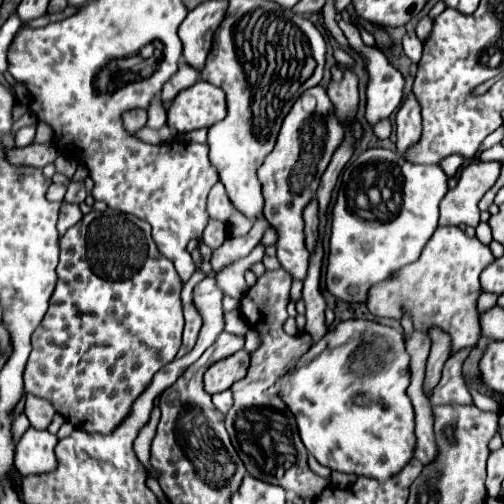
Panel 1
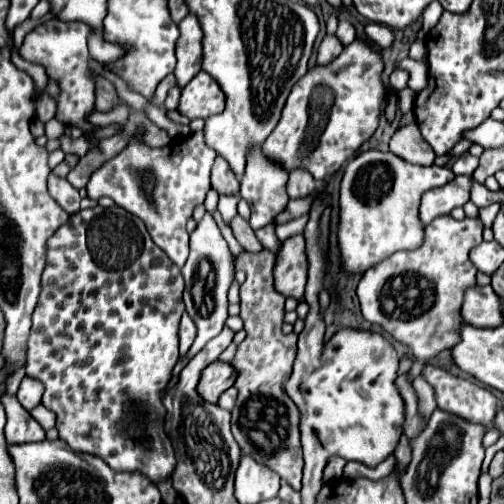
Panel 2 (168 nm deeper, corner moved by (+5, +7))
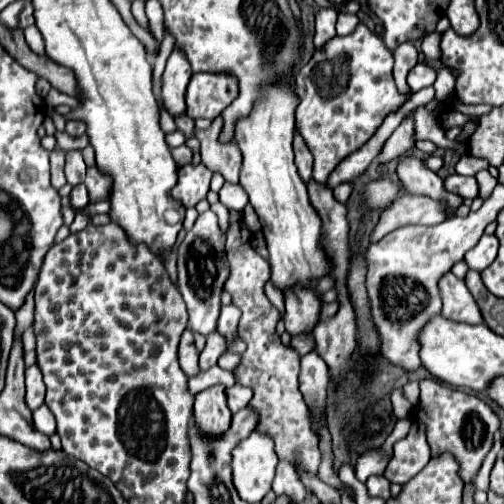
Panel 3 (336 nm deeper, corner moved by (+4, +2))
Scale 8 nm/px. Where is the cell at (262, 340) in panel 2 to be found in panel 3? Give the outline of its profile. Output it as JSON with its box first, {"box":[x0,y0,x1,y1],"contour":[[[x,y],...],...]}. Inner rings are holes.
{"box":[223,210,321,472],"contour":[[[231,210],[229,230],[227,230],[227,242],[225,242],[225,254],[229,262],[229,278],[225,280],[223,292],[231,294],[231,304],[241,310],[241,322],[239,322],[239,336],[247,344],[247,350],[243,354],[241,366],[237,366],[235,376],[237,382],[243,386],[253,388],[251,406],[259,414],[257,430],[267,432],[275,440],[275,452],[279,458],[293,460],[293,454],[299,452],[303,464],[317,472],[317,466],[321,462],[321,452],[317,448],[317,434],[311,430],[309,422],[309,408],[299,392],[299,354],[293,348],[285,348],[275,332],[275,326],[279,322],[277,308],[269,302],[265,296],[265,284],[269,280],[269,262],[261,258],[249,244],[251,230],[247,228],[243,220],[243,212]]]}

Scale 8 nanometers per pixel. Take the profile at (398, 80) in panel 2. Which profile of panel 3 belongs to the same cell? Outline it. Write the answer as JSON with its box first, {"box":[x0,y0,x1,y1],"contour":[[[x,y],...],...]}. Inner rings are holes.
{"box":[407,62,437,92],"contour":[[[419,62],[415,68],[411,68],[411,72],[407,76],[407,84],[409,84],[409,88],[413,92],[417,92],[417,90],[421,90],[425,86],[431,86],[435,82],[435,78],[437,78],[437,70],[423,64],[423,62]]]}

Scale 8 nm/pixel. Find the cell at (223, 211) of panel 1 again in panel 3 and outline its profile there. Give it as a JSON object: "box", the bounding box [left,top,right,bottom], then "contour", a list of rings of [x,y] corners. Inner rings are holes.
{"box":[195,118,241,184],"contour":[[[215,118],[213,124],[207,130],[195,130],[195,138],[201,144],[201,162],[213,170],[221,172],[227,182],[237,184],[239,182],[239,170],[241,170],[241,152],[237,148],[237,142],[221,142],[221,126],[223,118]]]}

